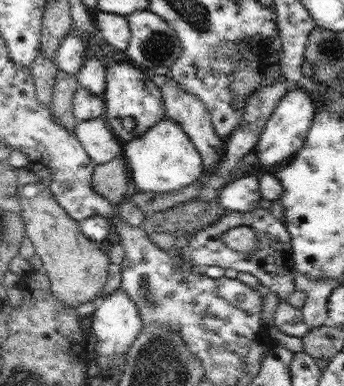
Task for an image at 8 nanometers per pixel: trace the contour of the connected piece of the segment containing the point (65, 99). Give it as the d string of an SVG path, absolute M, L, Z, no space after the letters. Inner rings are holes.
M58 70L51 103L48 105L53 119L71 133L74 133L75 126L78 124L73 113L73 96L79 85L77 76Z

